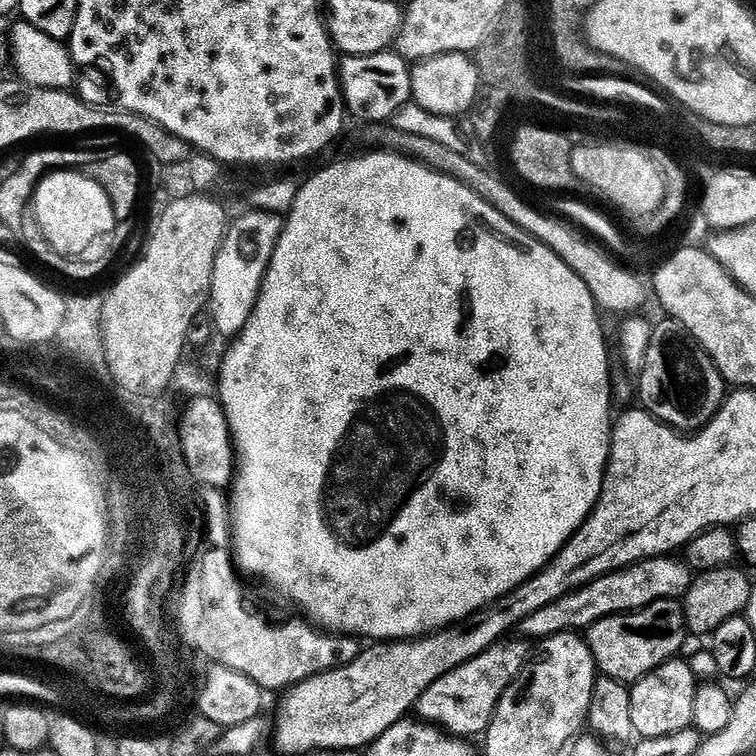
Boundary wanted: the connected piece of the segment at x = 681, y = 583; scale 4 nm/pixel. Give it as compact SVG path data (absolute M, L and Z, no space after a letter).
M672 554L646 558L638 561L637 564L619 568L616 572L608 572L586 587L578 588L558 598L558 602L550 602L550 606L542 606L540 610L534 610L534 614L530 614L518 626L518 632L521 632L525 636L521 637L528 642L539 642L563 632L579 633L581 630L591 628L599 620L605 620L608 616L637 612L659 600L683 601L693 579L694 572L688 567L687 559L677 558Z

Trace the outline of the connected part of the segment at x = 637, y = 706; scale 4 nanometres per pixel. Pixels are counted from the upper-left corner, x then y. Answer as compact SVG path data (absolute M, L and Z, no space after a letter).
M680 659L667 660L631 685L630 716L637 737L646 740L662 738L666 734L678 734L678 730L693 727L698 679L696 680L695 670Z

